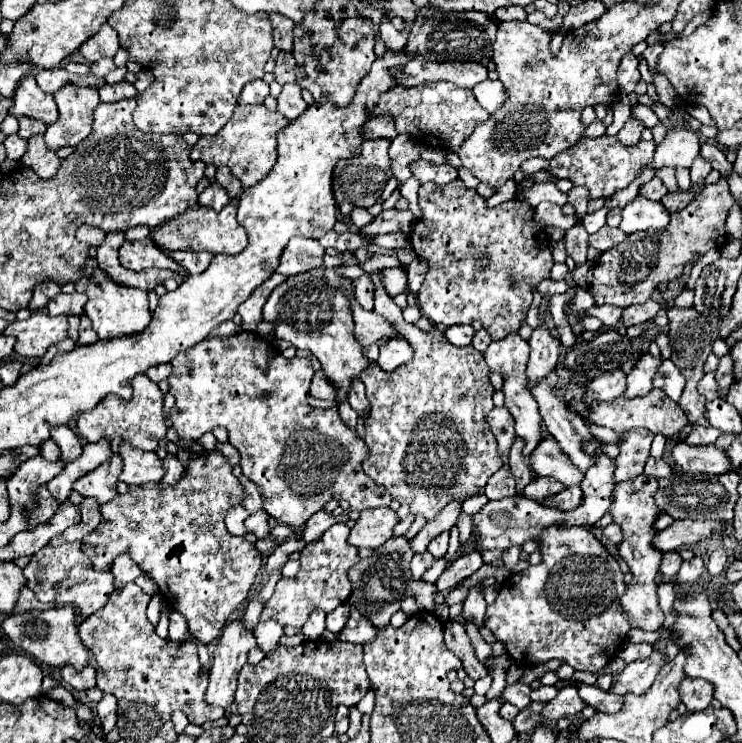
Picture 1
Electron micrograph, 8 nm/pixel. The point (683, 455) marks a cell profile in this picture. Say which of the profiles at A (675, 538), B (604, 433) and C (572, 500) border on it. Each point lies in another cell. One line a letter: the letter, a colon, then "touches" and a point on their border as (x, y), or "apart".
A: apart
B: apart
C: apart

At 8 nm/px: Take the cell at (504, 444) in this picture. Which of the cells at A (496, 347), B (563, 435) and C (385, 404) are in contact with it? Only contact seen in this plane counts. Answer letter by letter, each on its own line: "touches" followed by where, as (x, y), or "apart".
A: touches (513, 418)
B: apart
C: touches (493, 435)

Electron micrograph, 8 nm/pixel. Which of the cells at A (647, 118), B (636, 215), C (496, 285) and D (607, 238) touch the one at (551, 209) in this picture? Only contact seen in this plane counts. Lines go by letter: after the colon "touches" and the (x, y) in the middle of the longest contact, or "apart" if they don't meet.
A: apart
B: apart
C: touches (536, 221)
D: apart

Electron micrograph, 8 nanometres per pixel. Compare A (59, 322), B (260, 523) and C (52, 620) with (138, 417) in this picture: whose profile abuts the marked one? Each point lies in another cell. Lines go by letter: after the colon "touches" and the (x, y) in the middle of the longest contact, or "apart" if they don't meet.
A: apart
B: apart
C: apart

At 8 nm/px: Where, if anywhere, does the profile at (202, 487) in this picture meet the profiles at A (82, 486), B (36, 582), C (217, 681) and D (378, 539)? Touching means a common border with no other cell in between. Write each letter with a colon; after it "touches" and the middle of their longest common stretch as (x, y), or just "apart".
A: touches (109, 500)
B: touches (85, 552)
C: touches (221, 633)
D: apart

